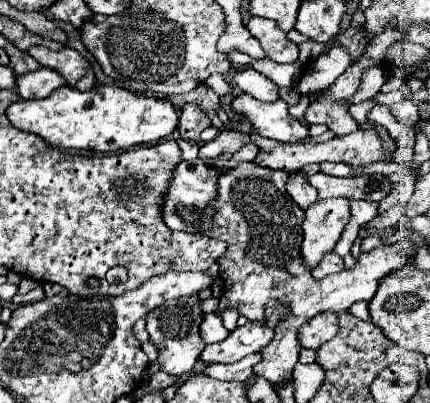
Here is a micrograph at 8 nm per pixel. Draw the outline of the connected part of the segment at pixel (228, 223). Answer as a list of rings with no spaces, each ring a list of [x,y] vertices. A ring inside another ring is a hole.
[[[254,161],[238,163],[238,167],[234,167],[234,171],[228,171],[226,175],[222,175],[218,179],[218,199],[214,203],[214,207],[216,207],[214,227],[210,231],[206,231],[206,235],[214,237],[214,239],[222,239],[222,241],[228,243],[226,255],[222,255],[218,259],[218,263],[220,263],[220,279],[226,283],[226,289],[224,289],[224,293],[219,299],[218,315],[228,308],[236,308],[240,315],[246,315],[250,321],[260,321],[260,319],[264,319],[264,305],[268,303],[268,299],[280,299],[282,303],[290,305],[292,319],[286,317],[286,321],[282,321],[278,325],[276,339],[260,351],[264,361],[253,367],[253,373],[268,379],[274,387],[282,379],[292,377],[292,369],[298,363],[298,353],[300,353],[298,331],[300,331],[300,327],[304,323],[308,323],[314,315],[318,315],[322,311],[340,313],[340,311],[348,309],[356,301],[370,301],[374,297],[376,289],[378,289],[378,281],[386,273],[402,267],[406,263],[408,255],[412,253],[412,241],[406,237],[406,239],[402,239],[402,241],[398,241],[394,245],[380,245],[380,247],[376,247],[370,253],[362,253],[352,269],[344,269],[344,271],[340,271],[336,275],[330,275],[328,279],[316,281],[310,275],[310,271],[302,265],[302,259],[300,259],[304,211],[286,193],[286,181],[288,181],[288,173],[286,171],[270,171],[270,167],[256,165]],[[254,255],[278,255],[278,265],[264,265],[264,263],[256,261]]]

